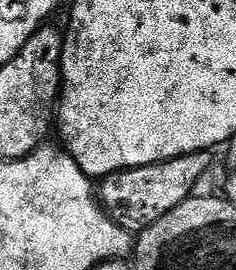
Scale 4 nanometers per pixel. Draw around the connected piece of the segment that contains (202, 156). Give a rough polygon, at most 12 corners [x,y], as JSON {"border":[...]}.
{"border":[[209,152],[101,178],[108,216],[137,235],[195,196]]}

